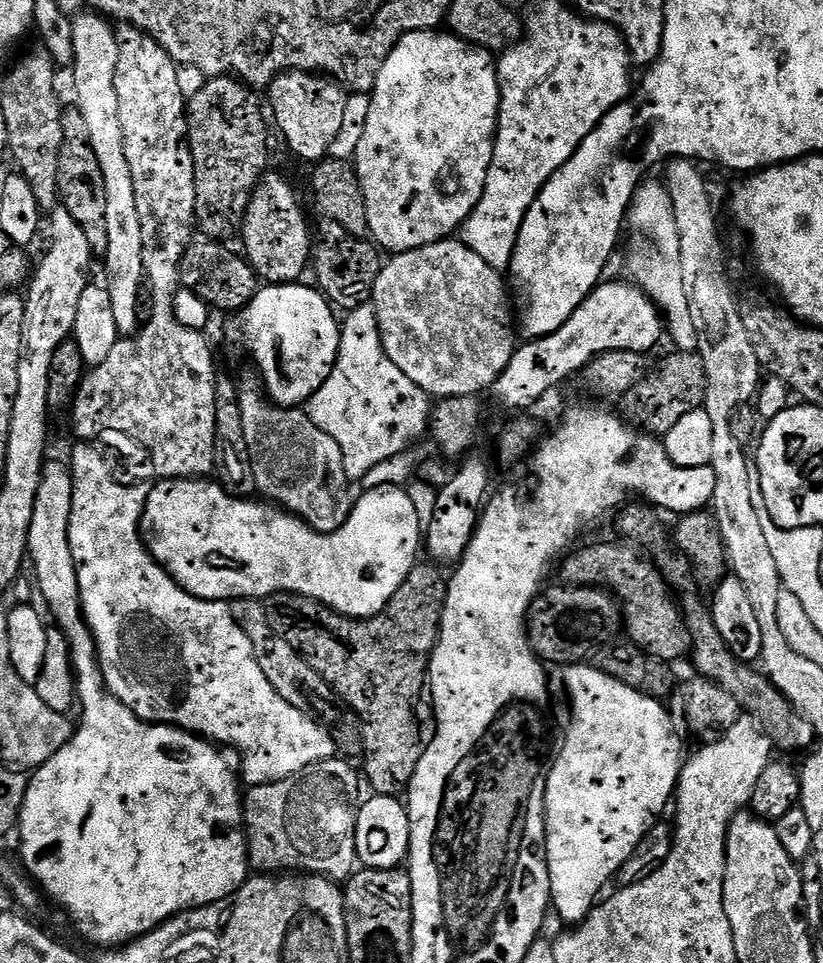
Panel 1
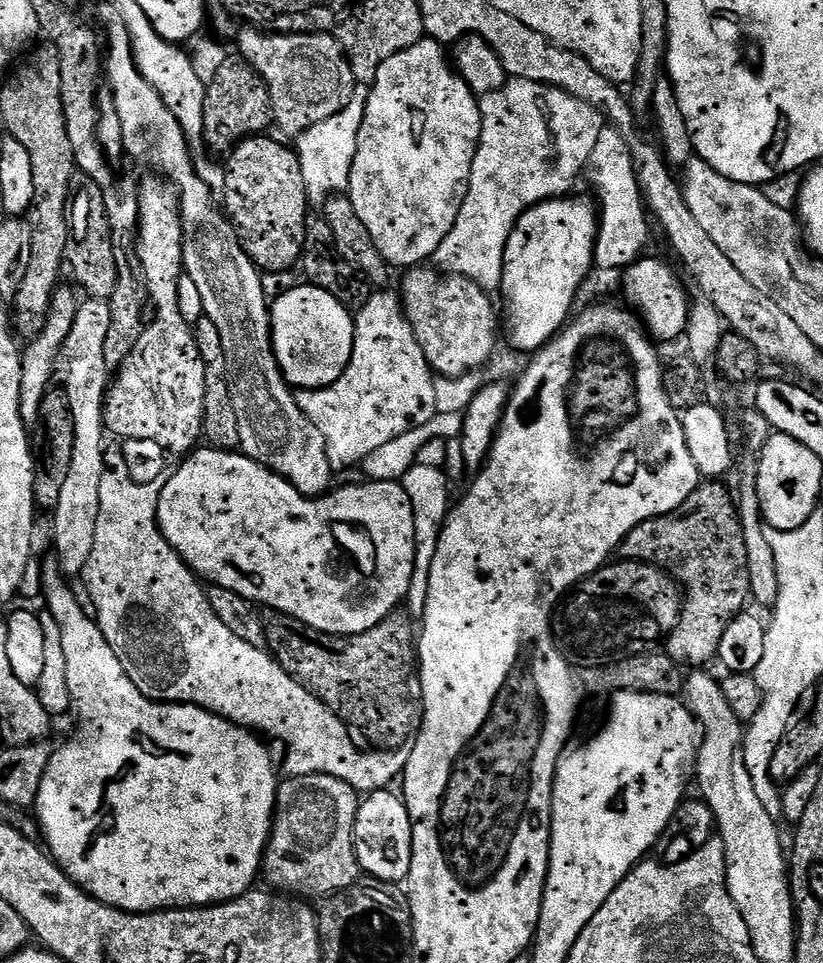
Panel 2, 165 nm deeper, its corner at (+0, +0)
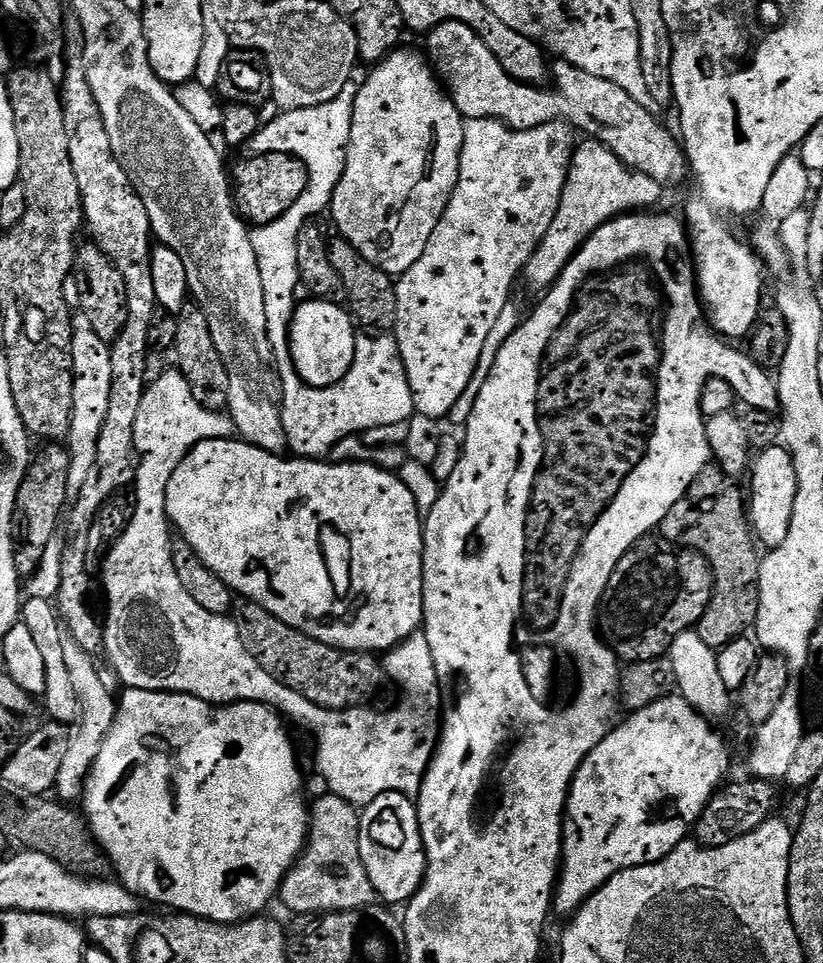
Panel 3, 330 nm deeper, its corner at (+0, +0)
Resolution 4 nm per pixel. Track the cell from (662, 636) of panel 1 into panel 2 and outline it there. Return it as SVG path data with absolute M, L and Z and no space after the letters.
M704 482L682 502L682 506L668 512L665 516L656 516L652 520L642 522L626 534L618 549L621 560L637 560L643 564L652 564L662 568L682 589L682 607L680 617L674 630L666 637L666 654L675 664L700 670L711 660L715 661L720 654L722 634L726 634L726 626L734 622L736 616L745 611L744 603L749 603L749 580L747 568L746 538L740 524L740 514L734 503L734 496L727 492L720 482Z

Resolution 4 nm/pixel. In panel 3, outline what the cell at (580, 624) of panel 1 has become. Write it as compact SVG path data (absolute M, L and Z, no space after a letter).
M649 534L636 541L636 547L618 562L614 574L604 591L602 607L598 612L598 624L609 648L616 654L617 661L625 665L659 660L678 634L695 629L712 597L714 577L712 567L702 554L680 544L672 544L659 534Z

